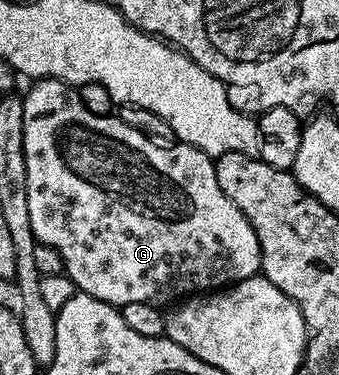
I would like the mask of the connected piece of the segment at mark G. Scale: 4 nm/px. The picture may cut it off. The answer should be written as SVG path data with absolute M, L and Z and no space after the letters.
M39 78L34 86L25 92L23 102L23 150L27 162L27 198L28 213L31 216L31 228L37 241L43 246L56 248L62 257L62 267L65 274L74 282L81 293L92 296L96 300L106 302L115 308L124 304L140 304L141 302L174 302L187 296L198 296L203 292L217 292L225 287L233 286L236 282L243 282L255 277L262 268L262 253L260 240L252 228L252 224L224 196L218 183L218 174L214 171L215 159L195 146L173 144L161 146L150 138L145 138L134 126L114 118L110 114L93 114L84 108L81 93L68 82L59 78Z

